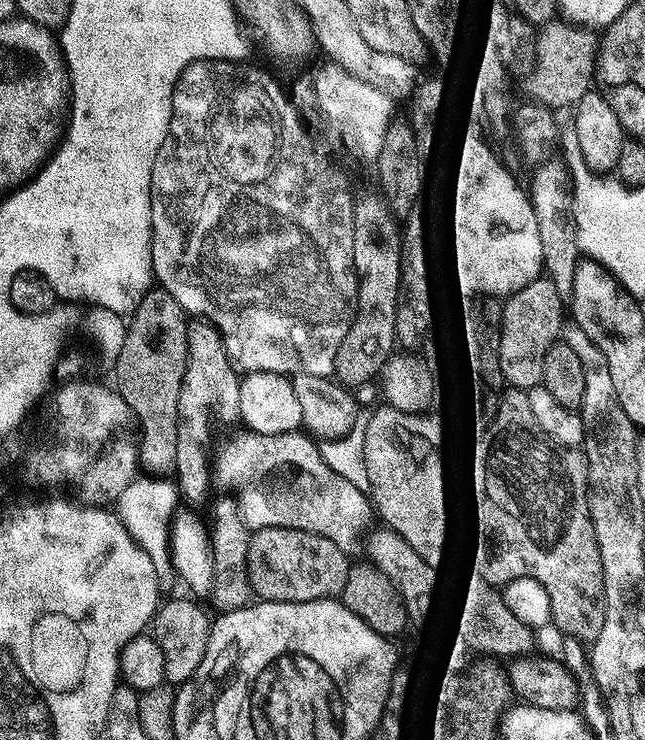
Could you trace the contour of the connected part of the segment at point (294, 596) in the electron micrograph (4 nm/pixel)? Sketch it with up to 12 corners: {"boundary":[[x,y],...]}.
{"boundary":[[290,528],[248,537],[260,600],[341,595],[350,571],[335,544]]}

